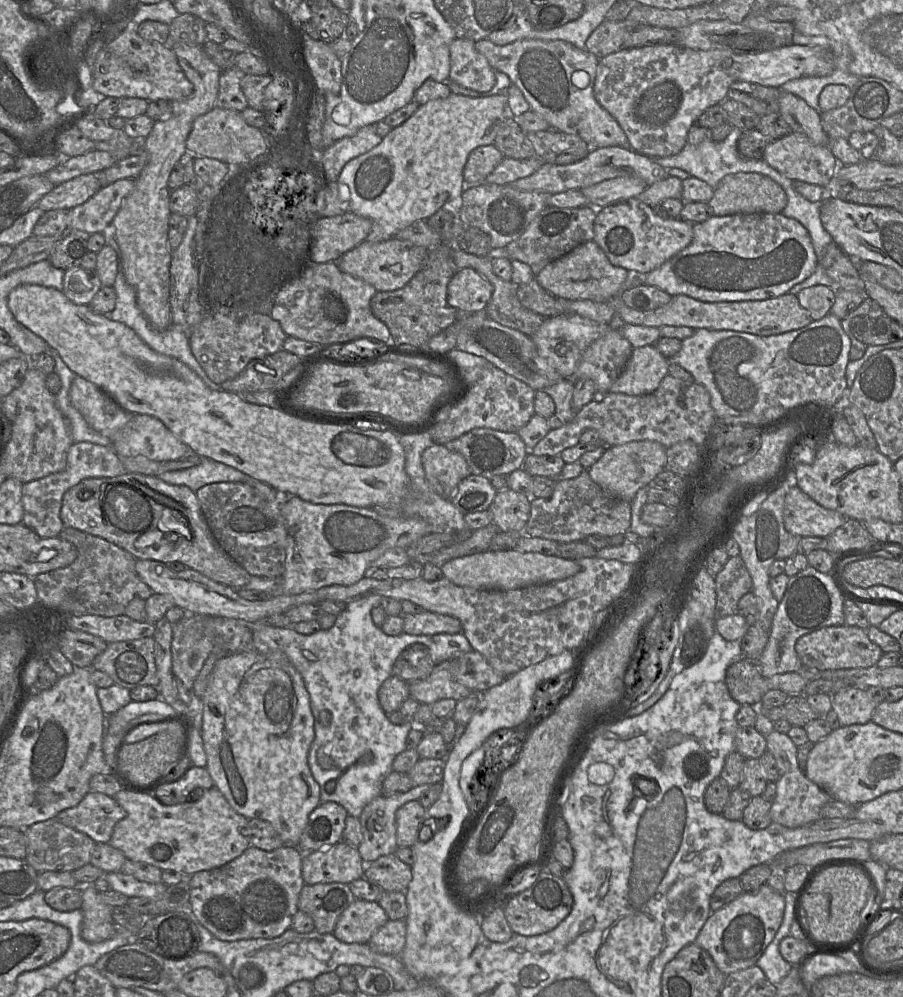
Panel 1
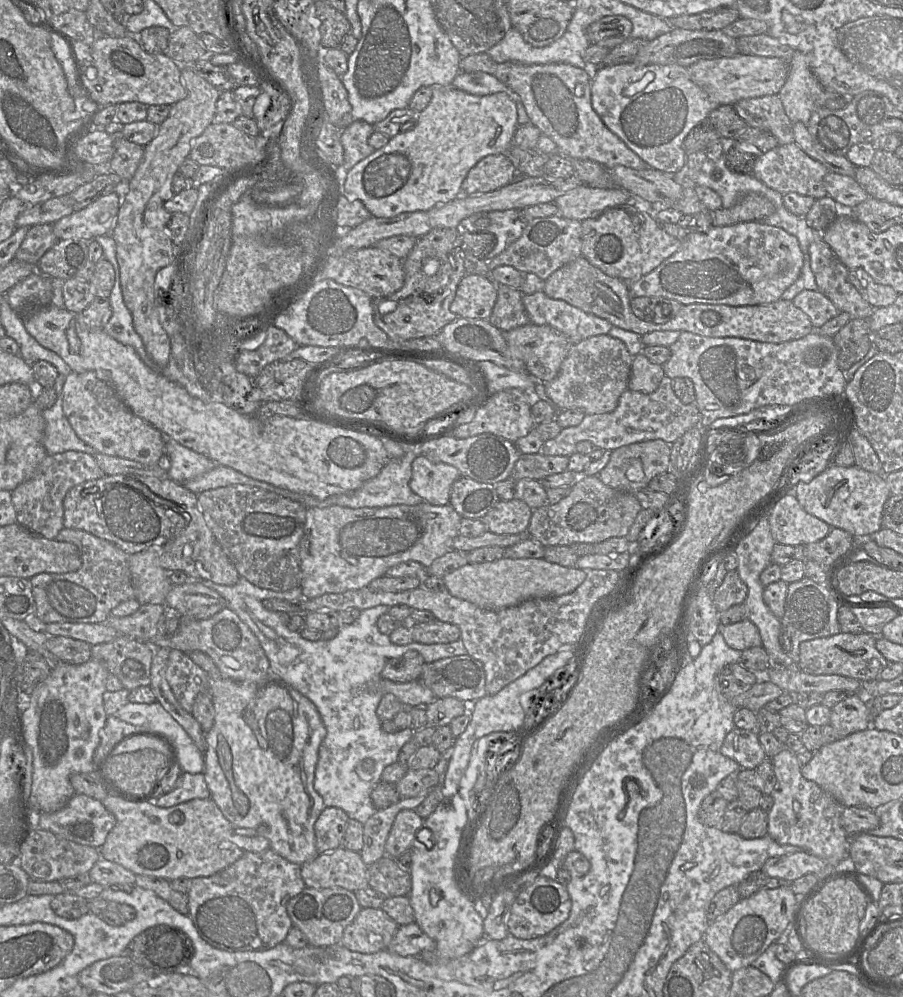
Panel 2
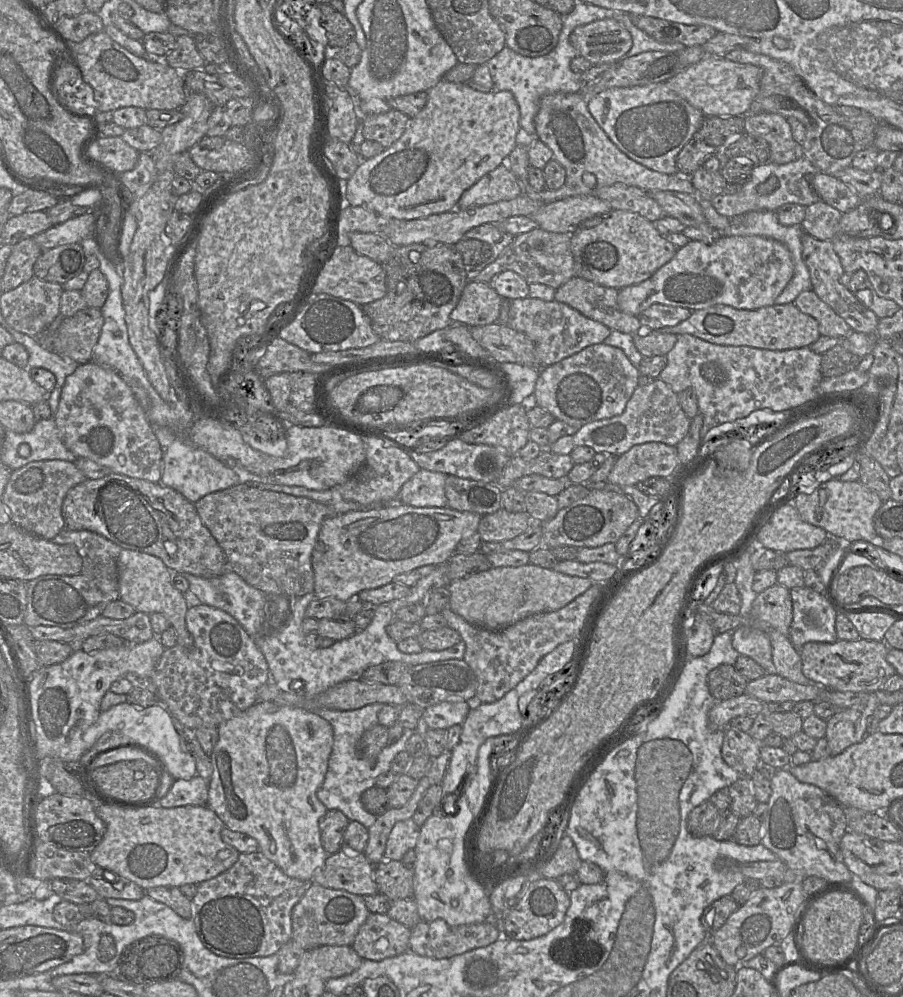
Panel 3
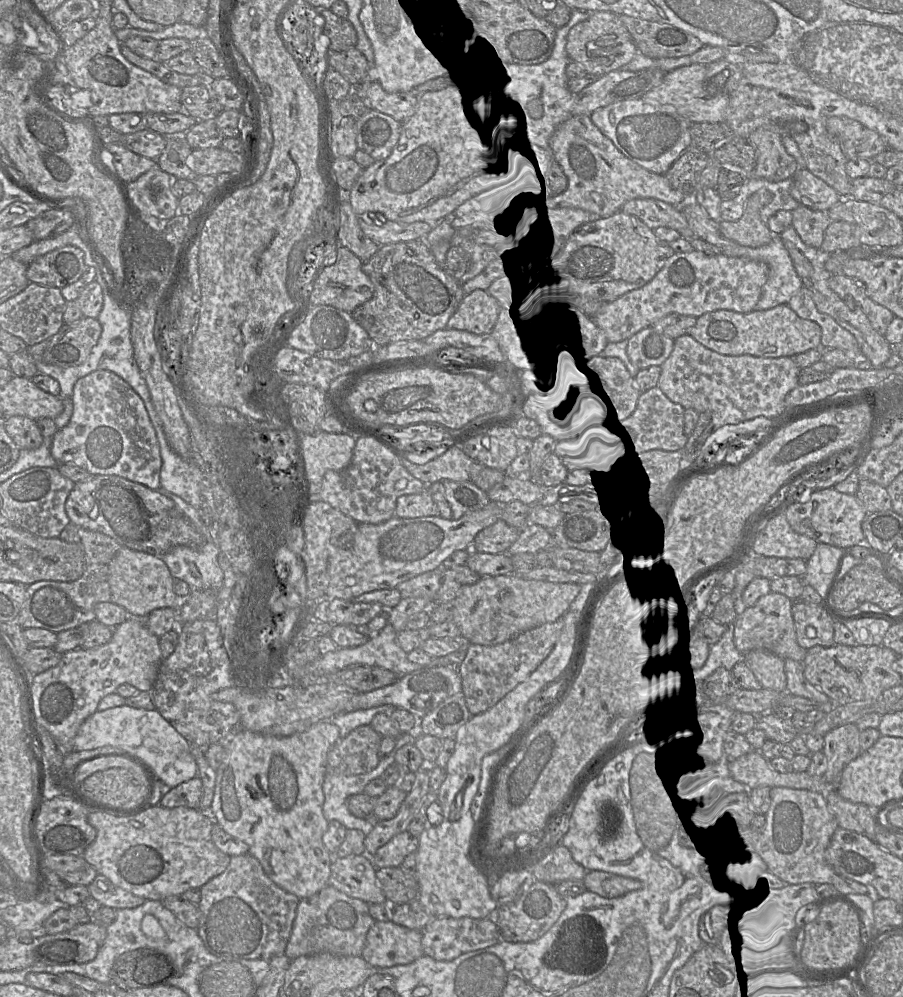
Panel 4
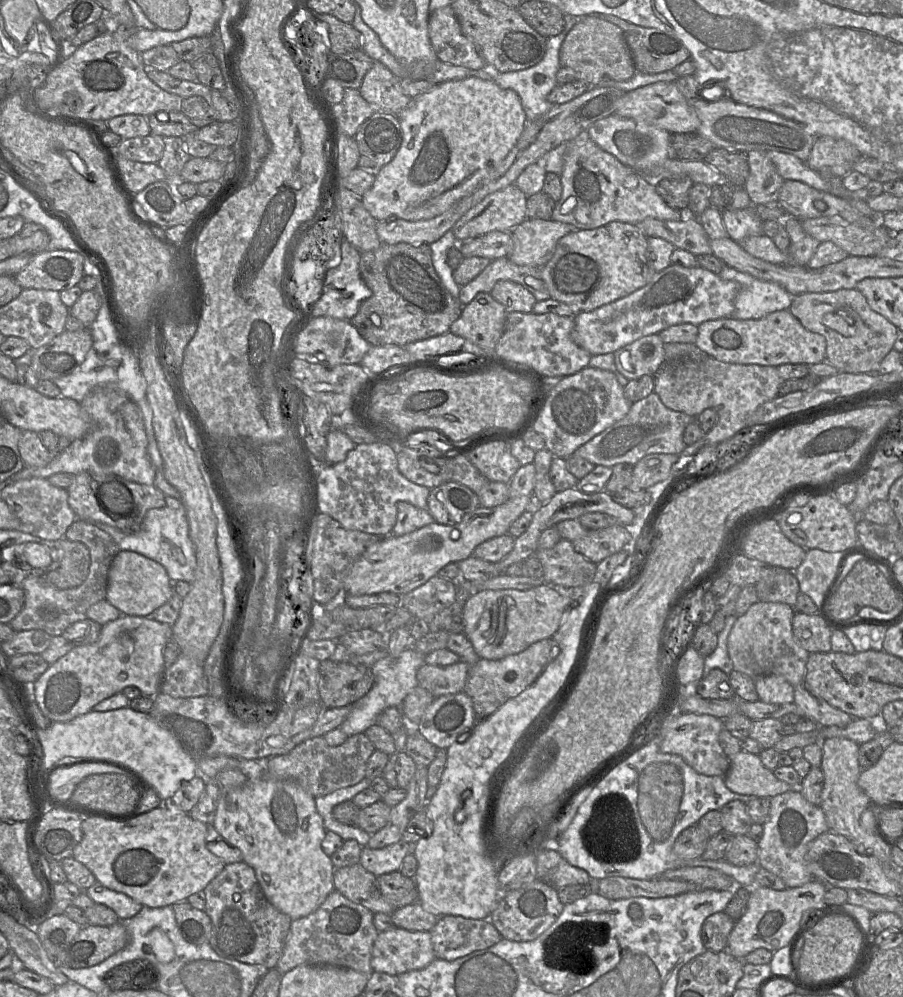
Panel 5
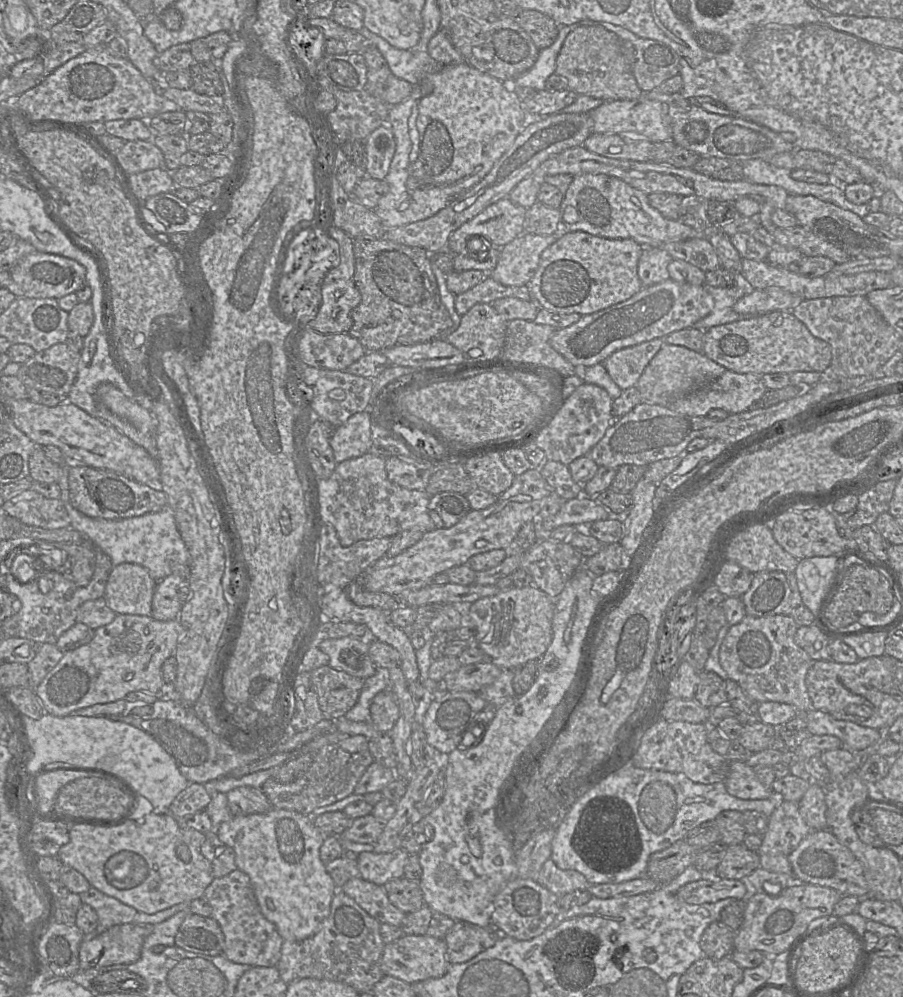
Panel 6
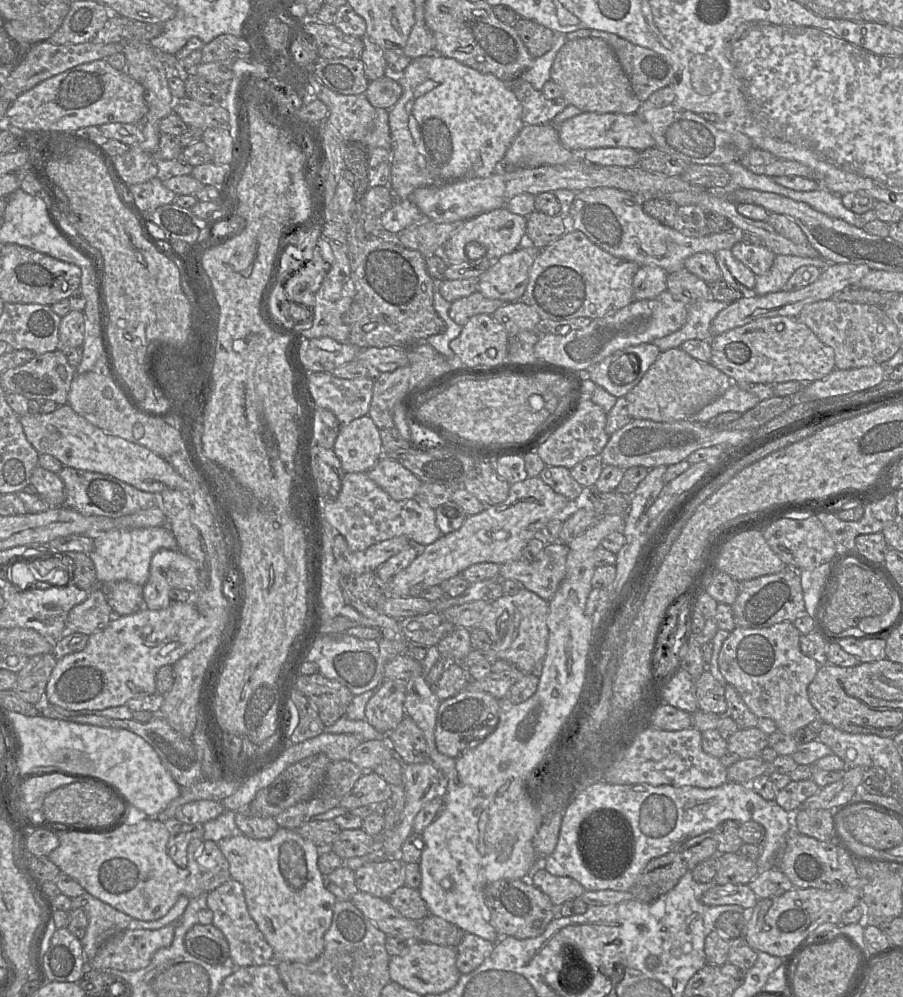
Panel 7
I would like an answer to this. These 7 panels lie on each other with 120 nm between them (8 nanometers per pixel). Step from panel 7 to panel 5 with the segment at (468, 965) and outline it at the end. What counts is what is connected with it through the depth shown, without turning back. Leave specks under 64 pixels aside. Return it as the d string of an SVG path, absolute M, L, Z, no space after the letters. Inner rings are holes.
M438 917L430 931L436 959L453 961L497 944L502 936L489 919Z

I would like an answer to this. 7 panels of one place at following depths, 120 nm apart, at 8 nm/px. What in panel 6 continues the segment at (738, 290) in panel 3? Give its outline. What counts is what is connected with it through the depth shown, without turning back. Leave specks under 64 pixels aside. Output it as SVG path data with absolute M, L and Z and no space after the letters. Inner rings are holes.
M671 278L642 288L631 298L598 312L582 315L576 323L557 329L549 339L551 347L575 367L590 367L603 363L611 354L626 347L635 346L684 328L691 328L697 321L707 316L713 309L713 301L705 285L682 284Z

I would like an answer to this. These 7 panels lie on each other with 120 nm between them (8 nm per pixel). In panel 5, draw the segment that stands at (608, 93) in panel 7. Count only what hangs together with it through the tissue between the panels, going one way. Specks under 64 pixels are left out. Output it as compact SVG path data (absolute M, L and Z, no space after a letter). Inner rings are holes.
M598 15L581 18L568 32L560 48L560 63L574 70L576 79L590 86L599 85L605 80L627 81L636 73L623 31Z

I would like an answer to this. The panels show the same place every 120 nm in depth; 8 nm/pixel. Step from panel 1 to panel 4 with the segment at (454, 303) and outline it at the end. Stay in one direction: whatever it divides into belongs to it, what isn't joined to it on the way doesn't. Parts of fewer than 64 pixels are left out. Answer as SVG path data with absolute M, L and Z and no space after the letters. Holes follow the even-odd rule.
M490 288L475 289L464 295L446 328L475 334L492 333L497 330L503 311L503 302Z

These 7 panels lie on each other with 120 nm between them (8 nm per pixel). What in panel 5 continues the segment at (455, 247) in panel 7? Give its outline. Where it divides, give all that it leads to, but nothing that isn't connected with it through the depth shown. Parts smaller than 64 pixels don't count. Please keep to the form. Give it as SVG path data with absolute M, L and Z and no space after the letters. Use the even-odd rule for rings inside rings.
M515 183L488 194L452 227L460 242L491 231L511 232L527 218L527 196Z

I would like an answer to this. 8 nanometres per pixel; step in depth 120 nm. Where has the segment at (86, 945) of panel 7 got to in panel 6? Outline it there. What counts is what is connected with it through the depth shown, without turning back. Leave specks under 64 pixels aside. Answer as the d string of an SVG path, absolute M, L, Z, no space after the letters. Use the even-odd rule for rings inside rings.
M92 886L79 895L82 903L91 906L98 915L96 933L101 933L114 925L131 923L138 912L135 908L102 893Z

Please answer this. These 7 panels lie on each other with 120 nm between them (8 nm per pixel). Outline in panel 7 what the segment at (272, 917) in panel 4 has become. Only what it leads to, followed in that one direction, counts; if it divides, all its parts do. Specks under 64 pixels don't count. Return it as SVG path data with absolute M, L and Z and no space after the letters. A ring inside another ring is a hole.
M229 879L206 894L207 907L213 913L212 924L226 937L229 944L230 961L238 967L261 966L274 963L274 952L250 916L243 886L236 880Z

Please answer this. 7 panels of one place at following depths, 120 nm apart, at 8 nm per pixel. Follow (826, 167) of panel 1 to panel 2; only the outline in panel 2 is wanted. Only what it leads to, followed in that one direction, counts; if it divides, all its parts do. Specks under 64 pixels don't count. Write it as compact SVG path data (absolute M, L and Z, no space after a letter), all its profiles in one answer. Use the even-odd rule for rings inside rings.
M793 142L791 144L778 145L762 154L755 160L751 174L768 188L775 190L782 196L794 192L817 200L827 195L823 182L827 173L829 171L823 164L811 158L796 142Z

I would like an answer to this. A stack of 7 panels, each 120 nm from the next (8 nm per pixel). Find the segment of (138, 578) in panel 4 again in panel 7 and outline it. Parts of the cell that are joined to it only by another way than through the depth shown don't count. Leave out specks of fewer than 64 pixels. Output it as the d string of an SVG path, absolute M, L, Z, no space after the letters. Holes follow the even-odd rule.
M129 581L103 584L102 590L113 616L125 616L144 608L143 587Z

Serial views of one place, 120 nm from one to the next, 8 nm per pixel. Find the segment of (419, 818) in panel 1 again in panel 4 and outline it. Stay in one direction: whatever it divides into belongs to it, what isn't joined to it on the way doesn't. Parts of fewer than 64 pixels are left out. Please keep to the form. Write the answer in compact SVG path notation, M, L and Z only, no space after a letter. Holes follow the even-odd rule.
M407 830L396 834L371 856L373 864L376 868L401 867L405 857L417 850L418 839Z

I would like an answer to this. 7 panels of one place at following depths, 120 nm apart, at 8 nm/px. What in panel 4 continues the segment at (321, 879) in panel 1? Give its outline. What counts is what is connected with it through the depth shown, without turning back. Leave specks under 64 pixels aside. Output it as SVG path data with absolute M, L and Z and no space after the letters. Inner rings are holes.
M366 853L334 858L330 866L328 886L367 904L386 903L376 877L376 867Z

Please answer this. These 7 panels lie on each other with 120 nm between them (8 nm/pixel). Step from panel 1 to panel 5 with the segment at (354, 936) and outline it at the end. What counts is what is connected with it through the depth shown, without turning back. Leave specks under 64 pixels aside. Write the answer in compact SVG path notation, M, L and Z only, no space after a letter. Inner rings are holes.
M399 927L379 932L373 944L373 971L398 976L421 970L436 959L428 931L408 931Z

